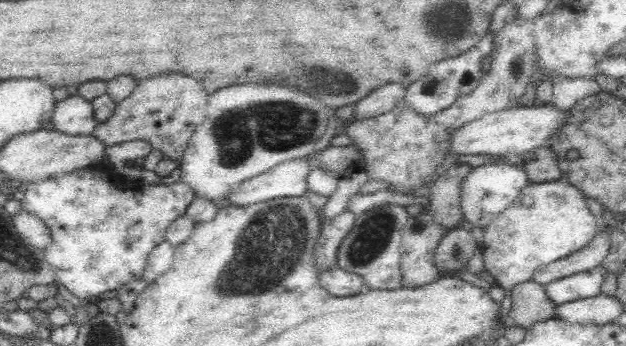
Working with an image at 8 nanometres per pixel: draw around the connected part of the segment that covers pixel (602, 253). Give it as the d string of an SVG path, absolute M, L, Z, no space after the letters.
M596 234L591 242L581 250L576 250L566 258L551 262L547 266L539 266L539 270L533 272L530 280L544 286L558 278L592 270L600 266L607 254L608 240L606 236Z

